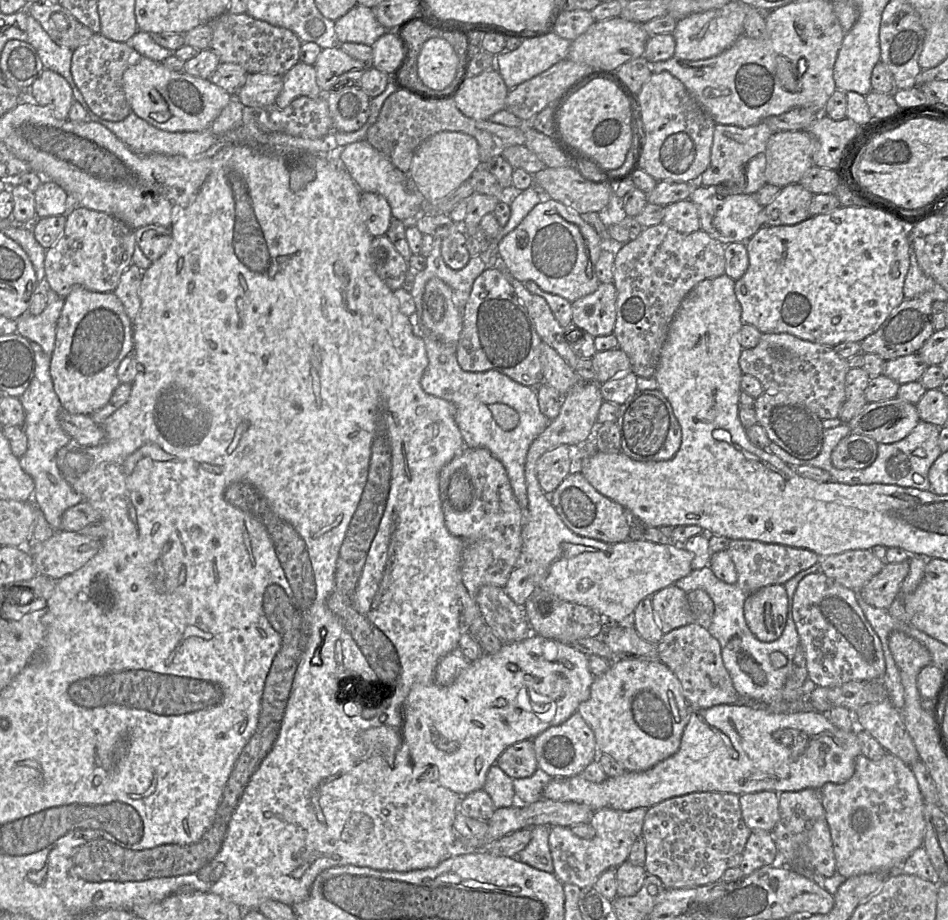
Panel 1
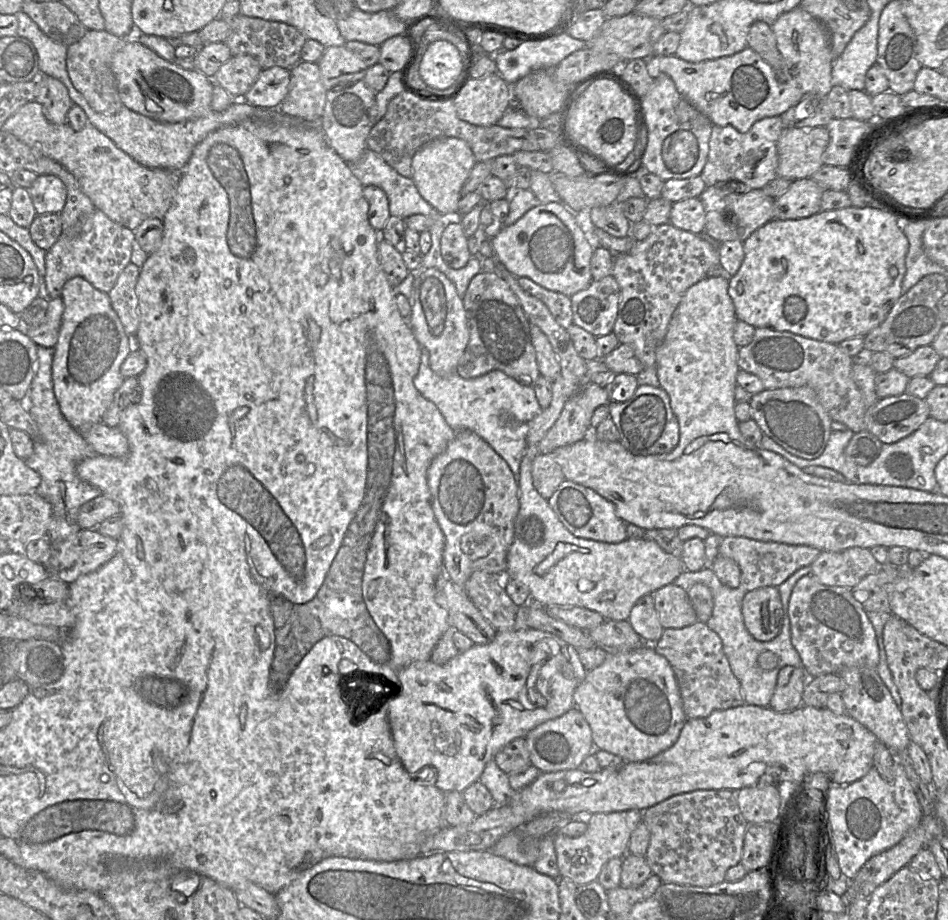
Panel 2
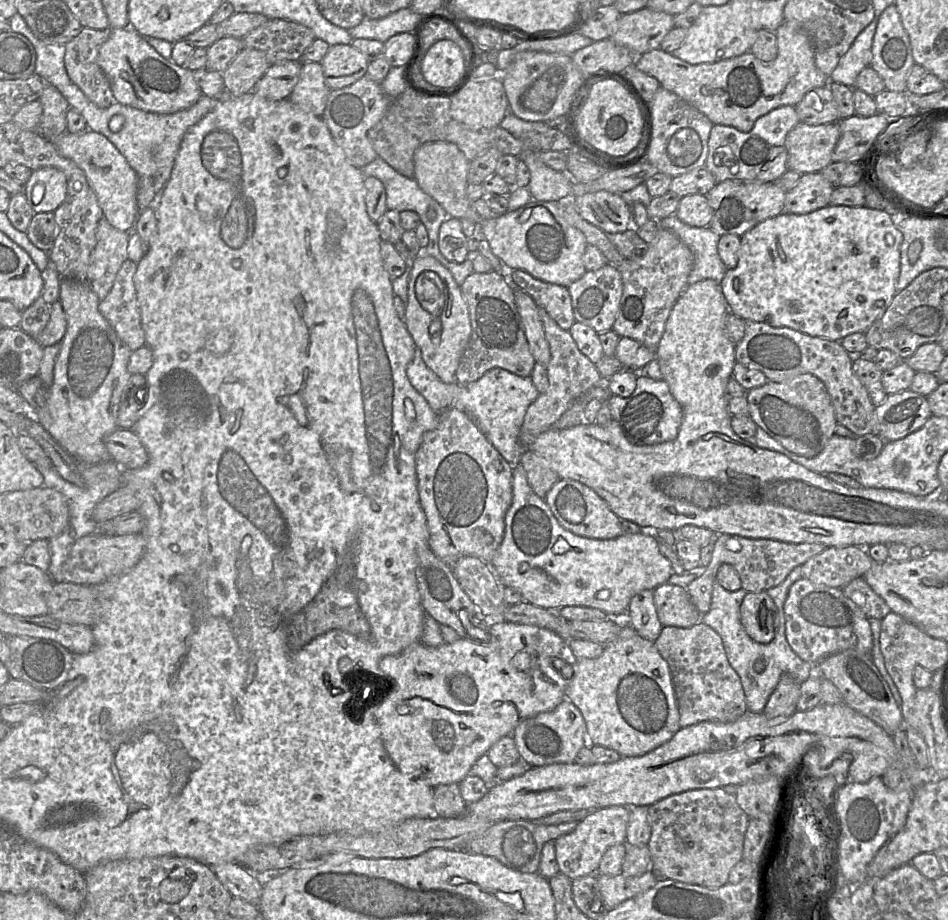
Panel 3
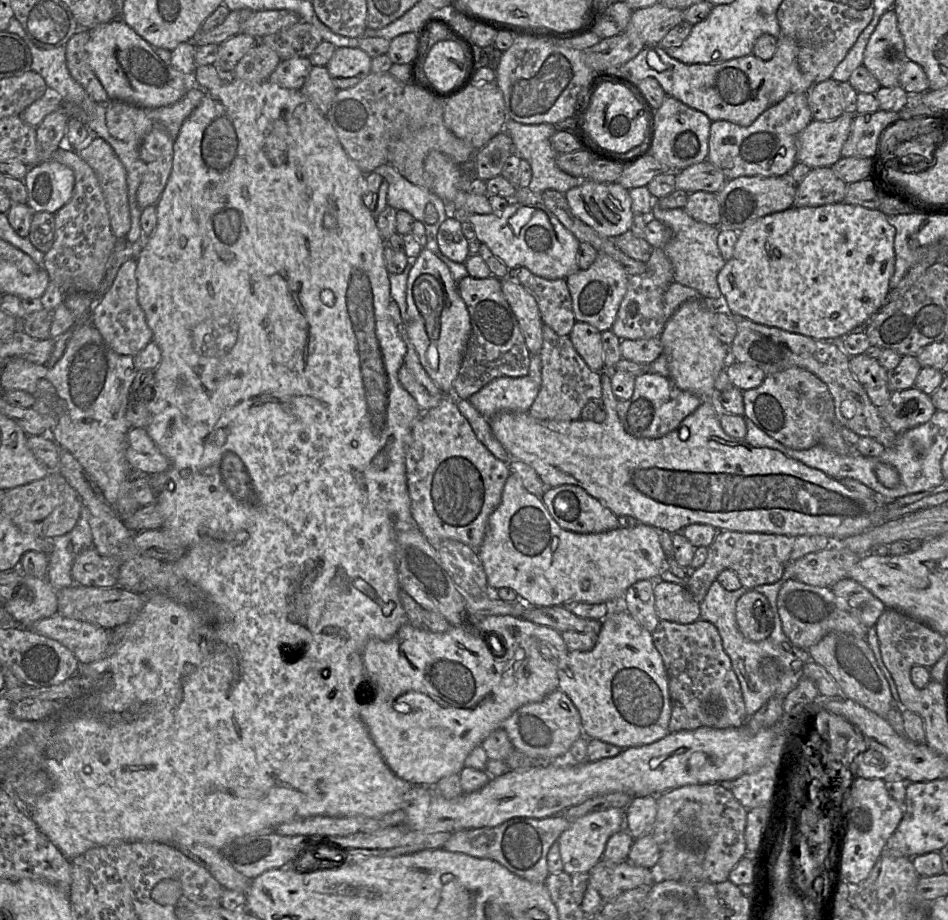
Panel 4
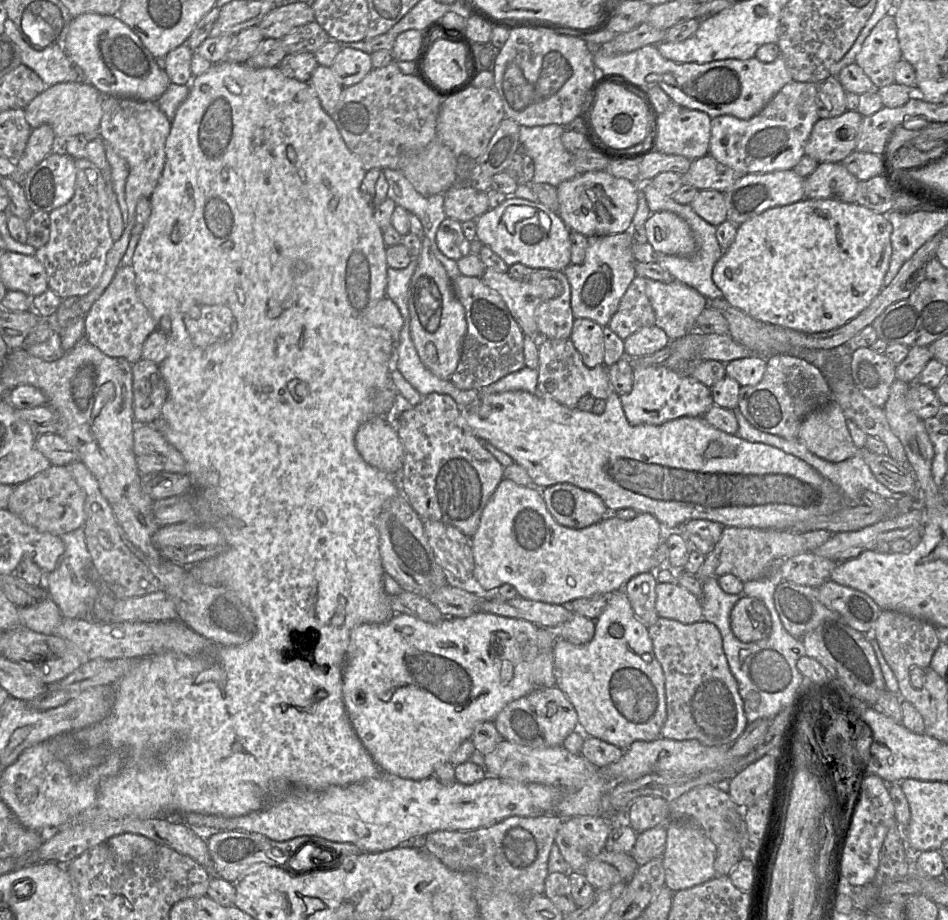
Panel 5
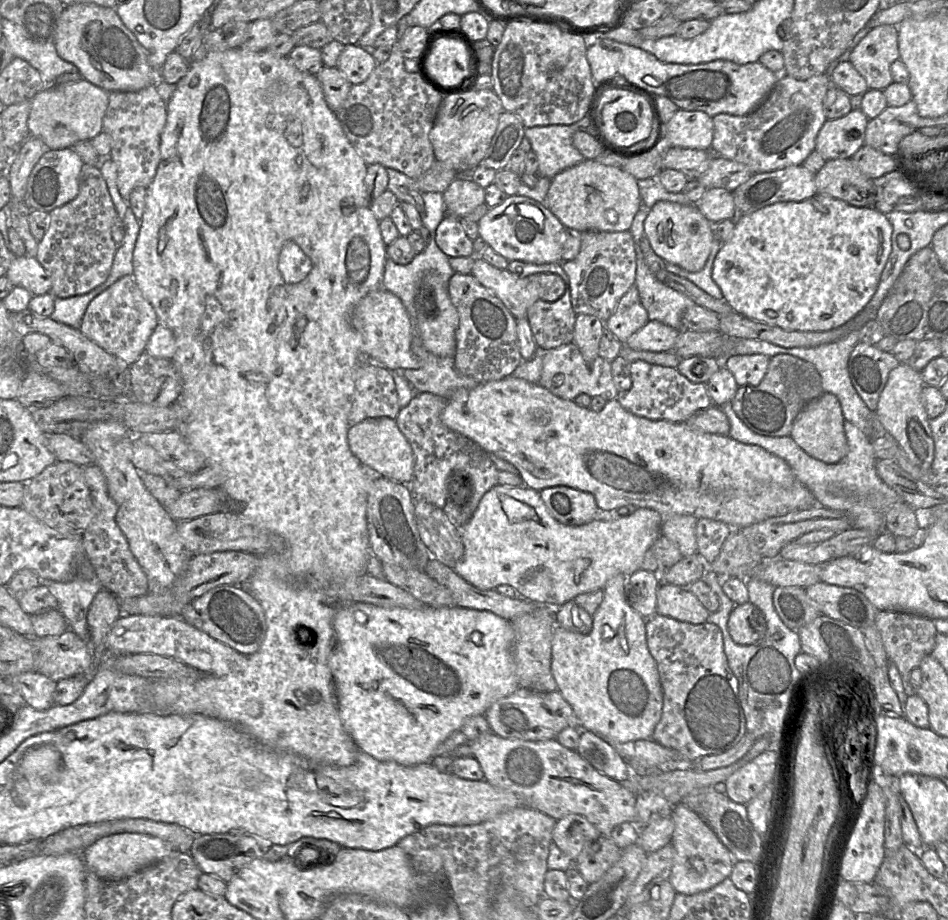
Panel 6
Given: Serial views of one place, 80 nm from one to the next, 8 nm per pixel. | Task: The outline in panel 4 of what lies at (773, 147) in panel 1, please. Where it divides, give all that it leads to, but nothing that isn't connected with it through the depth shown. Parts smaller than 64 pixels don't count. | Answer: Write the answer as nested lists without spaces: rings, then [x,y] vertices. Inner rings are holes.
[[[843,113],[834,120],[812,120],[796,138],[796,160],[810,169],[831,167],[841,158],[854,114]]]

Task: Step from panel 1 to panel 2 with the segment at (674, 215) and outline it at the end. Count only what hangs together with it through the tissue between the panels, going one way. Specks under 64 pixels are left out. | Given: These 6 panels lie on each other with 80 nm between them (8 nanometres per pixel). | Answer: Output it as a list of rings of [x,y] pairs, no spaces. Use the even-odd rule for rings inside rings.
[[[698,197],[679,200],[672,204],[669,222],[675,227],[701,234],[705,230],[706,214]]]

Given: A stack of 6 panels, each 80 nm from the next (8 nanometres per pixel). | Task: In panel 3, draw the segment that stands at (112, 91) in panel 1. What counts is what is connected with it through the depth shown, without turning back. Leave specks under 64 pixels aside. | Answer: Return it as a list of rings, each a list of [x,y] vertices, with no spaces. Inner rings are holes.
[[[82,28],[65,47],[65,68],[70,80],[99,108],[117,103],[108,78],[97,63],[99,49],[109,38],[110,28]]]

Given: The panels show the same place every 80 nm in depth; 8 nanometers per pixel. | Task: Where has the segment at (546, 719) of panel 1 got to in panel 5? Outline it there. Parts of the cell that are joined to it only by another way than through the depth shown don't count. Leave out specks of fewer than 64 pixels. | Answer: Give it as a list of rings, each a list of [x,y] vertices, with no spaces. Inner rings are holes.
[[[478,612],[468,617],[444,617],[436,624],[425,622],[409,614],[396,613],[385,623],[358,625],[351,631],[343,668],[342,696],[348,719],[363,746],[384,774],[411,780],[429,778],[434,775],[438,763],[450,762],[452,754],[465,740],[471,738],[479,724],[486,721],[493,722],[508,703],[528,695],[537,688],[532,681],[532,664],[541,650],[553,651],[554,643],[558,638],[553,629],[489,612]]]

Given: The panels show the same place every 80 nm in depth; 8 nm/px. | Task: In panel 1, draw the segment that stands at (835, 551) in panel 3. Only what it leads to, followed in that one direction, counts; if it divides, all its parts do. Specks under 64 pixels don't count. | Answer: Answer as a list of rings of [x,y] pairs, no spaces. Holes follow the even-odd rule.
[[[850,550],[819,561],[820,572],[842,586],[858,592],[885,566],[871,550]]]

